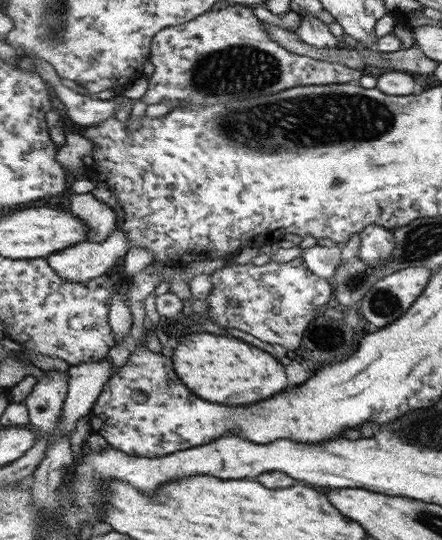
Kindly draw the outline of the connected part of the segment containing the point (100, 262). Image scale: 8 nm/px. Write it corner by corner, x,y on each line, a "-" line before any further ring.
113,231
108,240
100,242
80,241
75,245
70,245
61,251
51,253
51,256
46,258
50,263
51,269
57,271
61,279
66,279
71,282
83,282
91,279
96,279
101,276
108,276
111,268
115,266
116,259
123,259
130,251
130,240
124,239
125,233
123,231

